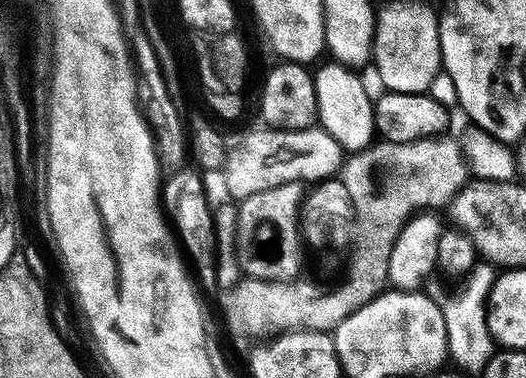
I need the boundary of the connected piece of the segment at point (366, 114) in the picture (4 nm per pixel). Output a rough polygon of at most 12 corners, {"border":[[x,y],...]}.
{"border":[[350,66],[314,72],[318,126],[354,153],[376,138],[375,104]]}

